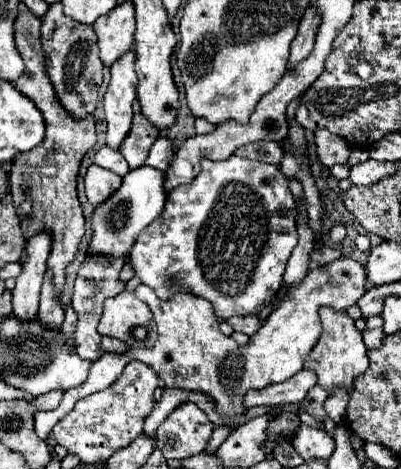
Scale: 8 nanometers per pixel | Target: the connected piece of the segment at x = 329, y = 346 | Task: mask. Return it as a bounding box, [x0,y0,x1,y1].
[306,307,368,393]

